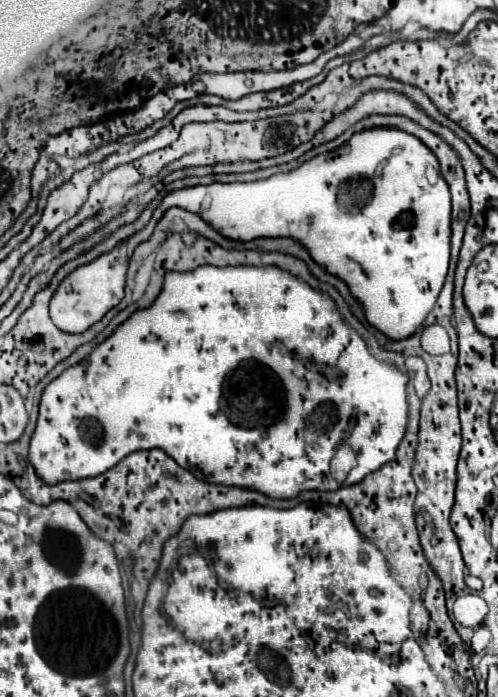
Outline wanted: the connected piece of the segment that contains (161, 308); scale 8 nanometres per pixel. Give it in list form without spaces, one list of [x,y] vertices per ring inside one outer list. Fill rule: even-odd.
[[[202,265],[202,267],[196,267],[194,271],[184,271],[184,273],[168,271],[164,285],[162,285],[162,295],[158,295],[158,299],[150,307],[146,307],[142,311],[134,311],[122,325],[118,325],[114,329],[114,333],[106,341],[98,343],[82,363],[76,363],[76,365],[64,369],[52,383],[46,385],[46,389],[42,391],[42,399],[40,399],[36,431],[30,439],[30,457],[28,459],[30,459],[30,465],[36,469],[36,475],[44,483],[54,485],[54,483],[60,483],[66,479],[96,477],[96,475],[112,469],[120,459],[124,459],[126,455],[130,455],[134,451],[162,449],[180,467],[192,471],[194,477],[208,481],[208,483],[246,487],[246,489],[260,491],[260,493],[274,497],[274,499],[292,499],[304,489],[334,491],[342,483],[338,483],[330,475],[328,465],[330,465],[330,459],[334,457],[336,449],[342,443],[348,443],[356,453],[360,453],[360,465],[356,465],[350,471],[344,485],[356,485],[368,473],[378,471],[384,463],[396,459],[396,449],[404,437],[406,423],[408,423],[406,385],[408,385],[406,373],[402,373],[396,365],[380,361],[380,359],[370,355],[366,341],[350,325],[346,325],[346,321],[340,317],[336,303],[330,295],[312,289],[306,281],[294,277],[292,273],[288,273],[276,265],[266,265],[266,267]],[[264,363],[270,363],[270,367],[274,367],[274,371],[278,371],[278,375],[282,375],[282,381]]]

